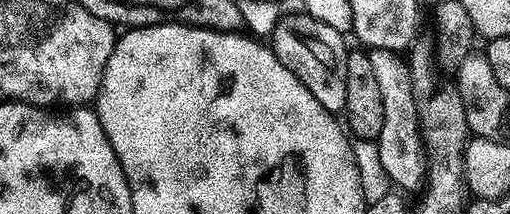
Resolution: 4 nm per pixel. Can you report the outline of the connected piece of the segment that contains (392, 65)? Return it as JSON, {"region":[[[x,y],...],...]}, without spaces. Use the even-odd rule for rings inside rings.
{"region":[[[372,48],[368,55],[372,62],[372,71],[376,74],[376,82],[380,86],[380,98],[384,101],[384,126],[380,130],[376,141],[379,148],[380,164],[383,167],[382,175],[392,185],[399,184],[402,188],[421,189],[426,176],[426,162],[424,159],[424,149],[422,146],[422,131],[418,125],[418,115],[416,114],[416,98],[412,98],[412,74],[409,63],[402,60],[397,51],[392,48]]]}

